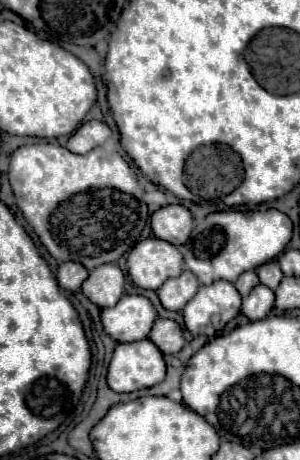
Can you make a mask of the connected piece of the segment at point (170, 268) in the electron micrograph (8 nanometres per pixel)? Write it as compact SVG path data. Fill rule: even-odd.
M148 237L130 251L126 267L136 287L156 291L166 279L182 273L184 259L178 247L156 237Z

